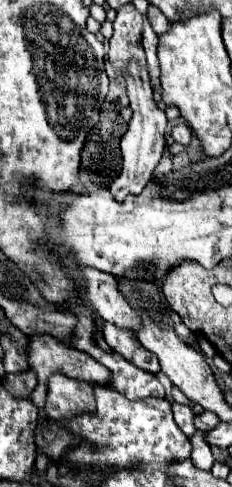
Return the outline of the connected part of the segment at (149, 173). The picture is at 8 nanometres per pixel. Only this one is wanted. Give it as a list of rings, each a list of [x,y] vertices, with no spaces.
[[[139,48],[135,52],[135,58],[129,64],[127,70],[127,96],[133,108],[133,118],[129,120],[129,130],[121,138],[121,154],[123,154],[123,170],[115,176],[109,190],[115,196],[117,202],[125,200],[125,196],[137,196],[141,190],[153,180],[153,170],[161,160],[161,154],[165,150],[165,128],[167,128],[167,116],[153,100],[153,88],[149,84],[147,64],[145,64],[145,52]]]

